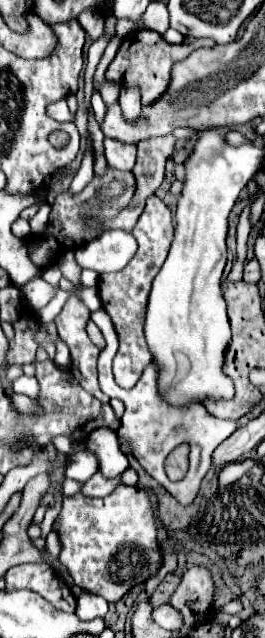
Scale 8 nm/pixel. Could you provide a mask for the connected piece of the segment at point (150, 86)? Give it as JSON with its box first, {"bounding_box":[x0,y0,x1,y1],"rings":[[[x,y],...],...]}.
{"bounding_box":[107,30,213,104],"rings":[[[137,30],[131,36],[127,34],[119,46],[117,56],[113,58],[113,62],[107,68],[107,78],[115,80],[119,84],[139,84],[141,86],[141,102],[143,104],[153,104],[165,90],[169,84],[169,74],[171,74],[171,66],[179,60],[185,60],[193,50],[201,48],[201,46],[213,46],[213,42],[207,40],[197,40],[195,44],[169,44],[161,38],[159,32],[153,30]]]}

